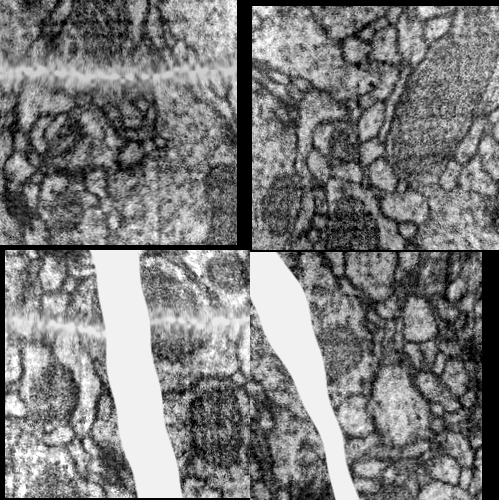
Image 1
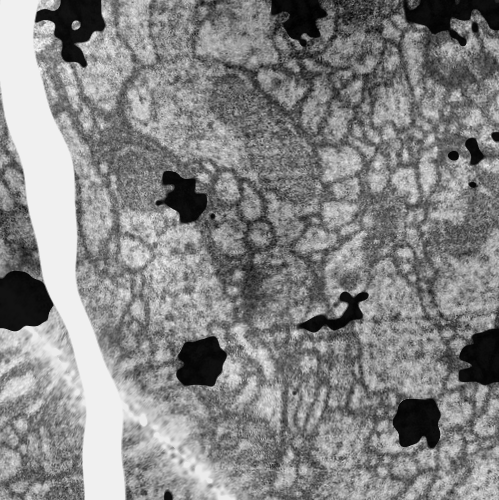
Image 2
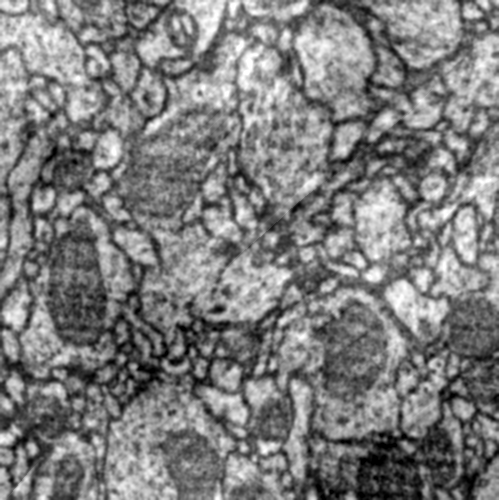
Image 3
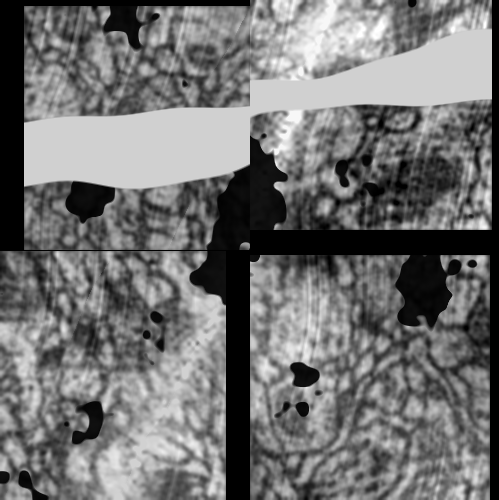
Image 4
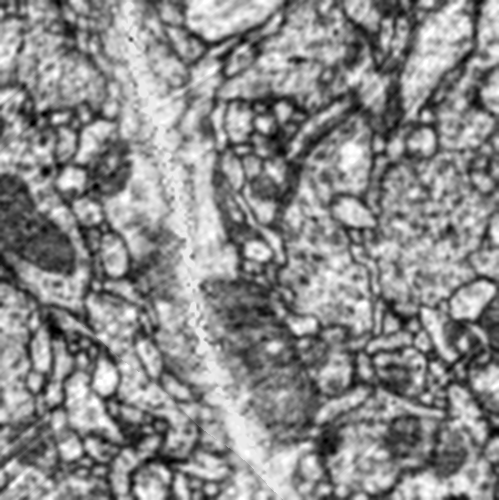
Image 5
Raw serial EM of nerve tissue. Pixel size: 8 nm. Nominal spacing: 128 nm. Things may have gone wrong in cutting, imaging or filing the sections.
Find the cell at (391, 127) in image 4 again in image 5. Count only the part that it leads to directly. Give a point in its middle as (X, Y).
(421, 143)

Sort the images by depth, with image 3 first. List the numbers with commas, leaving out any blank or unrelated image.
3, 1, 2, 5, 4

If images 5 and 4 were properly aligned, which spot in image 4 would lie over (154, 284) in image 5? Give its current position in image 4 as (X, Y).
(117, 303)

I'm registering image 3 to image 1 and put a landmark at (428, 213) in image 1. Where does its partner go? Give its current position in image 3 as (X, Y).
(165, 254)

